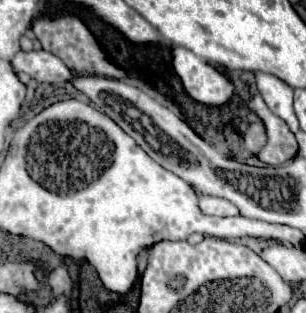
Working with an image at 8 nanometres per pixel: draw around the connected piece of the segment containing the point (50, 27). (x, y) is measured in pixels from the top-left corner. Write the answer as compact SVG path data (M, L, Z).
M61 16L61 18L39 18L33 22L33 32L37 40L41 42L43 50L55 54L65 62L67 68L73 68L77 74L97 74L97 76L111 76L111 78L121 78L127 76L121 68L113 66L107 62L105 52L101 50L99 42L95 36L87 30L87 26L77 18L77 16Z

